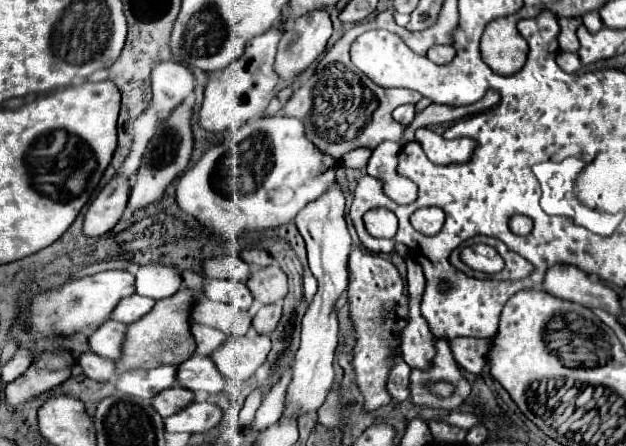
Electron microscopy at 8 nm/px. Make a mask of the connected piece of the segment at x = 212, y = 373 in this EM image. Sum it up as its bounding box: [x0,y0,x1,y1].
[176,355,224,393]

